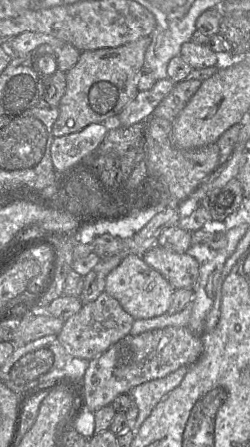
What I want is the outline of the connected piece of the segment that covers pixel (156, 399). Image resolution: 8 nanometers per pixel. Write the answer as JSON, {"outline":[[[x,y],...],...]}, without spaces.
{"outline":[[[182,366],[166,377],[145,382],[130,391],[130,396],[138,407],[134,431],[139,430],[155,406],[180,385],[189,368],[190,366]]]}

